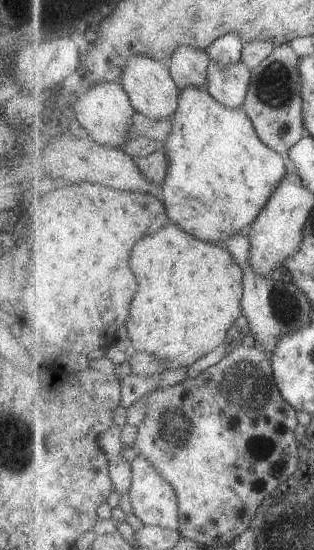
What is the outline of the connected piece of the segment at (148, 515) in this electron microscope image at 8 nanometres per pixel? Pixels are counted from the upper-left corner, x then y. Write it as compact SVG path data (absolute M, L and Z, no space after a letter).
M139 455L132 463L132 485L129 500L132 512L145 525L178 530L180 525L180 504L173 485L157 470L154 462L145 455Z

